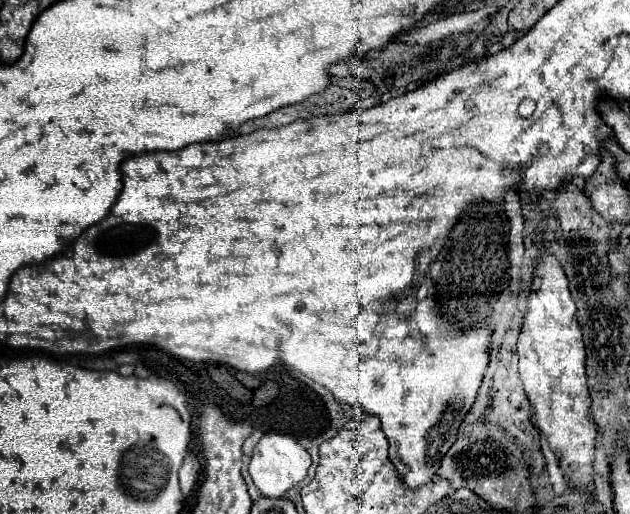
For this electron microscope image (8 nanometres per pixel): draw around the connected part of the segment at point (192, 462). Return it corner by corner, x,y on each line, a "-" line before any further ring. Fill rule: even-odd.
188,454
180,468
180,490
184,496
188,496
192,492
196,480
198,480
198,468
200,468
200,462
196,460
196,456

